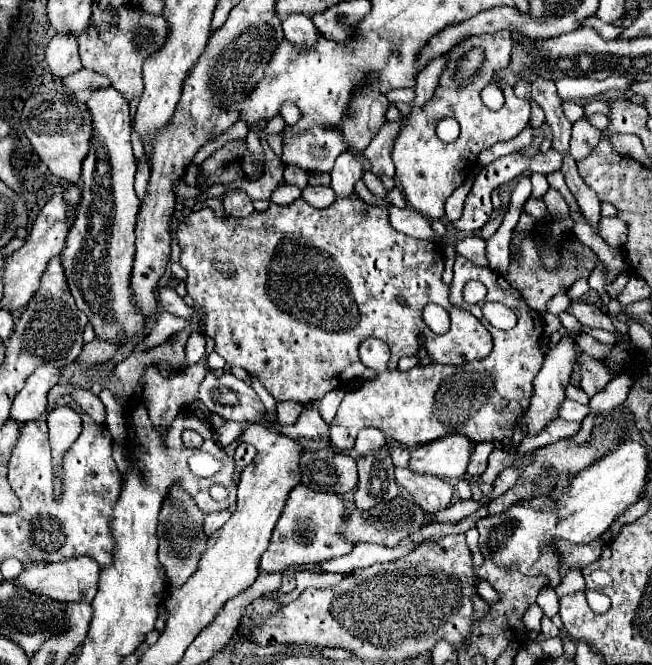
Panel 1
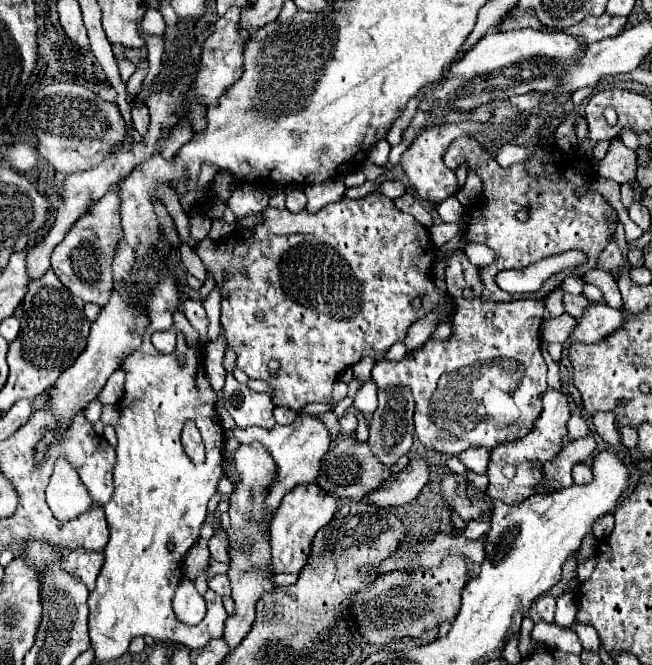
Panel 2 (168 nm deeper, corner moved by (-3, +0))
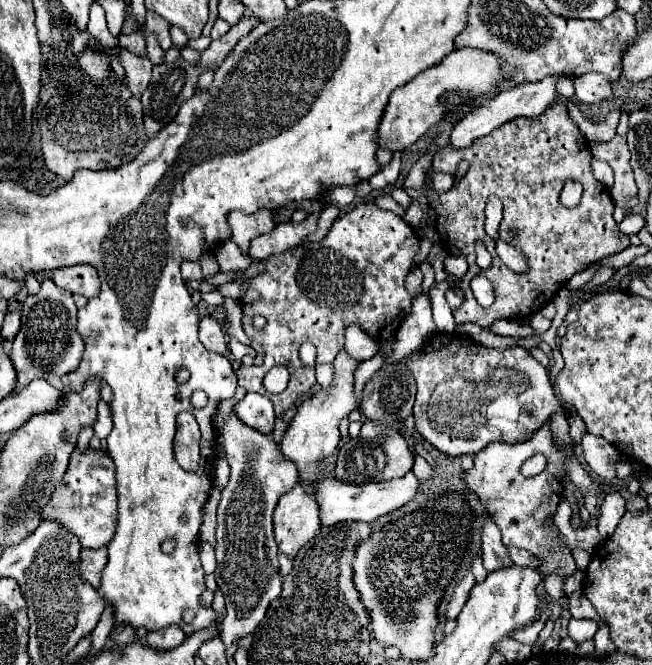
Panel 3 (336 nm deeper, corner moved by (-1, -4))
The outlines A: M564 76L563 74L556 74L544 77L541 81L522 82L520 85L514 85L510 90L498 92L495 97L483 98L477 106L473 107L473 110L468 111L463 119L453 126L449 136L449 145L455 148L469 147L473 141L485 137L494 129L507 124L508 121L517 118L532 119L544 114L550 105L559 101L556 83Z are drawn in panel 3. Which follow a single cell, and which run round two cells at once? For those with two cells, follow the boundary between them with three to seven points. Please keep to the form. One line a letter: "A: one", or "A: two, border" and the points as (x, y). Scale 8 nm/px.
A: one

